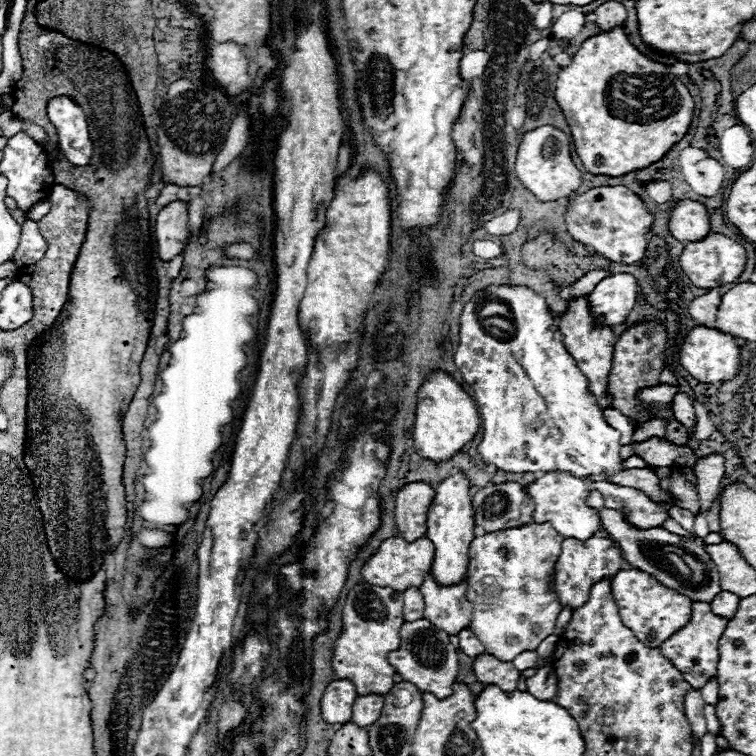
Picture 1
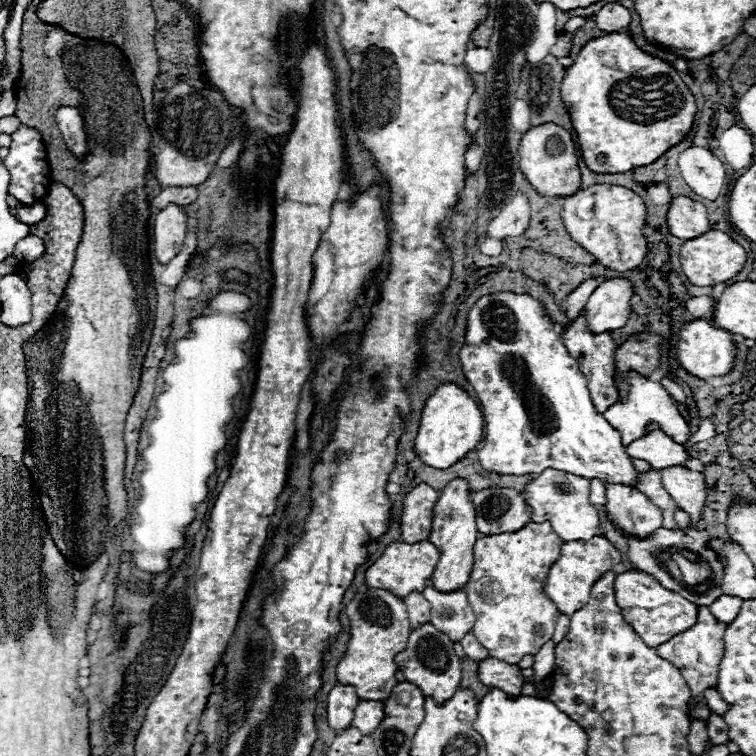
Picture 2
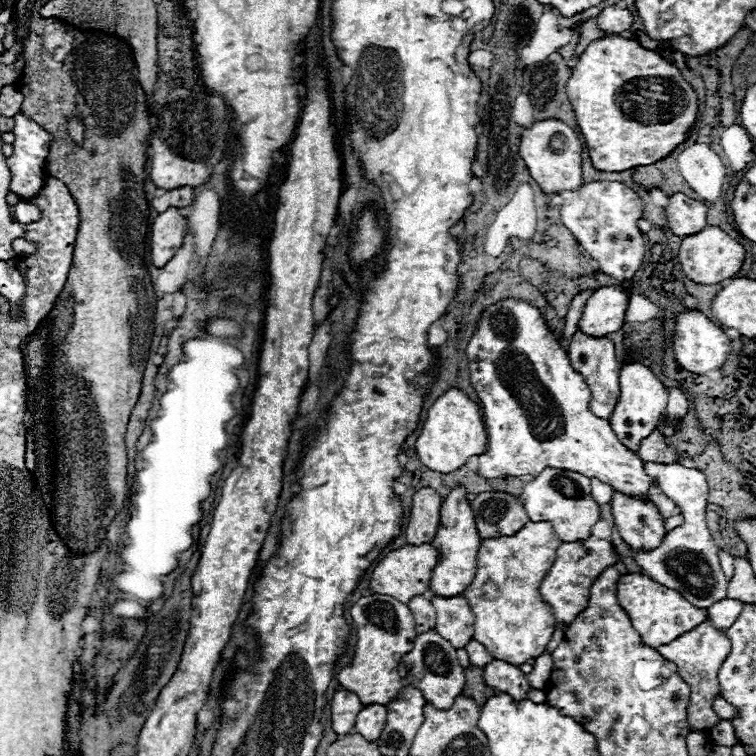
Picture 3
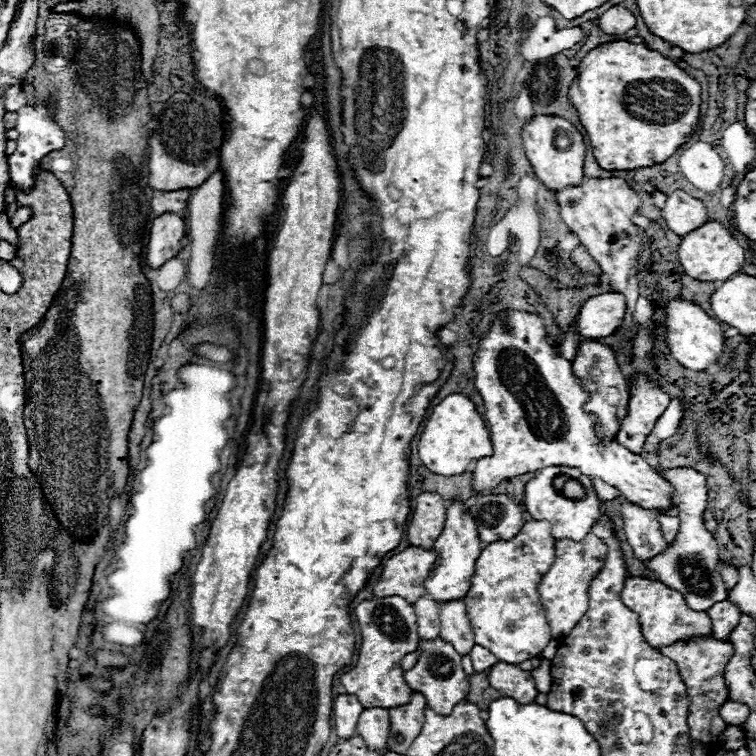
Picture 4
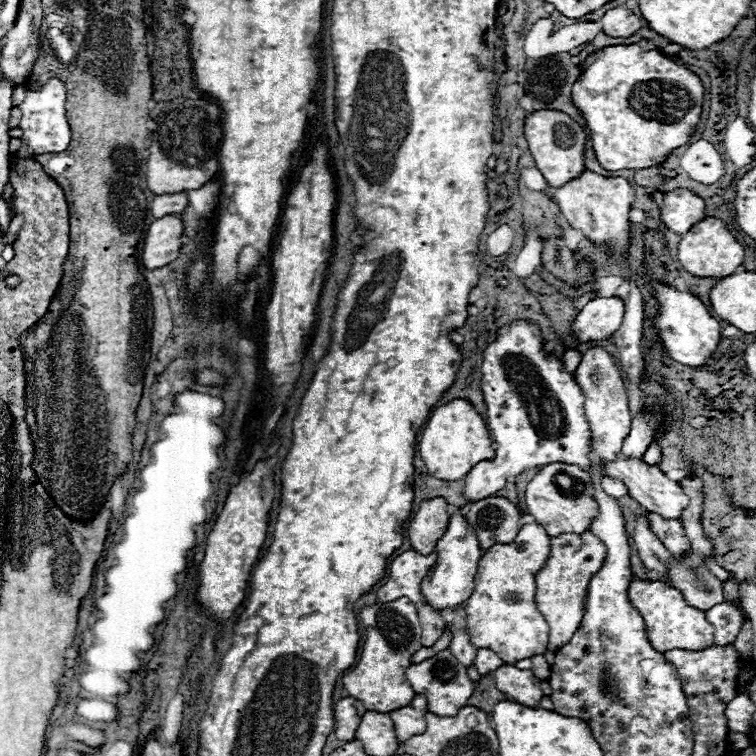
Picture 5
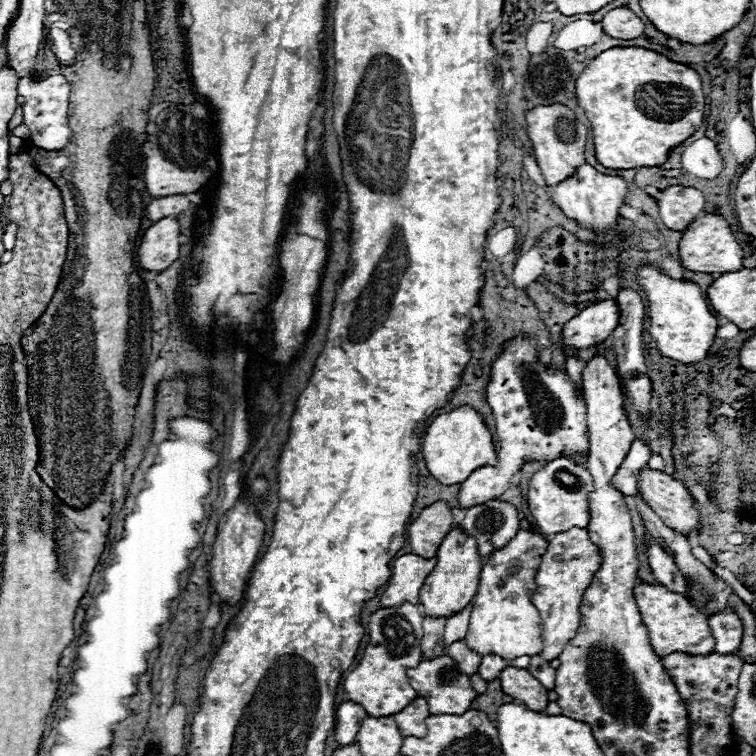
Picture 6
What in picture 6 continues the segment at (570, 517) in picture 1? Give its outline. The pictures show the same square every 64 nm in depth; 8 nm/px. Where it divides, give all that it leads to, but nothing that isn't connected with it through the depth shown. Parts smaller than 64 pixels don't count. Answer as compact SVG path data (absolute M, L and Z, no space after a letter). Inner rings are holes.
M558 458L548 462L540 472L536 472L530 480L528 486L528 508L530 514L534 516L536 526L546 534L558 534L558 532L566 532L570 528L588 528L590 524L590 502L588 502L588 494L594 490L592 484L592 476L586 468L570 462L568 458ZM556 472L570 472L578 478L578 482L574 486L564 486L556 480Z

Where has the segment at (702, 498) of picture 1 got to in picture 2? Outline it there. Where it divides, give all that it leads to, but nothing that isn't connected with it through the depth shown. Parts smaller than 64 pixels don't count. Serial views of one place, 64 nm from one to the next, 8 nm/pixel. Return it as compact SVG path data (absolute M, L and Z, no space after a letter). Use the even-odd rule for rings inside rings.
M718 462L716 464L706 464L702 474L704 474L706 490L712 490L716 486L716 482L720 482L720 478L722 478L722 466Z

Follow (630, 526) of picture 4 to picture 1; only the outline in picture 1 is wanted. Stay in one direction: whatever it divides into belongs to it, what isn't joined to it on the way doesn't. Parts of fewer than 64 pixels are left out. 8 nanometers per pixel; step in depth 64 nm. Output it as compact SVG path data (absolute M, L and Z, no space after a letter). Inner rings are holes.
M606 480L592 482L592 488L598 490L604 498L606 508L622 510L630 524L638 528L654 528L662 526L666 520L666 510L652 502L644 492L628 486L618 486Z

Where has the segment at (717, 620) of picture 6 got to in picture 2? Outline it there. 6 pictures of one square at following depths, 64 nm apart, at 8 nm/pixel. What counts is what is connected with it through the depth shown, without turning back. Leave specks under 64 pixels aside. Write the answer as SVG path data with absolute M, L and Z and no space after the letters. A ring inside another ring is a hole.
M722 594L710 604L710 612L712 612L712 616L716 616L716 620L730 624L738 616L740 606L742 606L742 598Z

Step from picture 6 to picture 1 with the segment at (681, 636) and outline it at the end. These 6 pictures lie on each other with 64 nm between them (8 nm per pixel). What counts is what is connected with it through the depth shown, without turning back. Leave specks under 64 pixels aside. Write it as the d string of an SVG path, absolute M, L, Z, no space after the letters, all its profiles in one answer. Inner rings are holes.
M632 568L632 570L620 570L616 576L610 578L612 598L620 608L620 618L626 628L630 628L636 638L650 648L658 648L668 636L678 632L688 620L692 612L692 600L688 596L678 594L672 588L662 586L654 576Z

